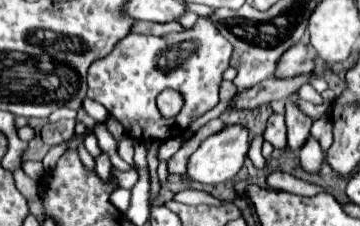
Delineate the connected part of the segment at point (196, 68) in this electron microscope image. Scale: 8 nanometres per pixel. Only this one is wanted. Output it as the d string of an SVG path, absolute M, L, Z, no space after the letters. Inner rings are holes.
M201 18L189 30L165 36L129 34L107 58L89 68L87 98L103 104L135 142L163 142L167 138L181 136L193 120L219 102L221 74L229 68L229 62L231 44L207 18ZM165 88L179 90L185 98L185 106L173 120L163 118L155 106L157 94Z

